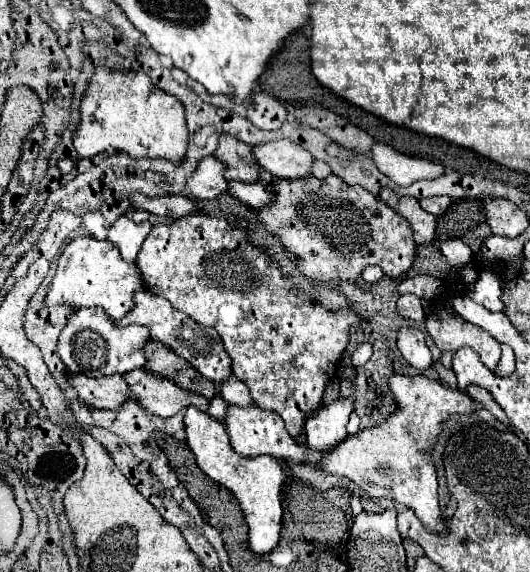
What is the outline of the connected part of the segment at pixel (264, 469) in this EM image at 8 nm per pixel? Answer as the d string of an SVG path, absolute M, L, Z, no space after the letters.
M189 406L185 412L185 432L187 444L193 450L199 468L219 482L221 486L229 488L237 500L241 502L241 510L245 512L245 520L249 524L249 548L255 554L269 554L273 548L279 546L281 538L281 520L283 520L283 498L281 492L285 482L289 480L289 472L271 456L247 458L237 454L229 446L229 434L225 424L209 416L207 412L197 410L197 406Z

